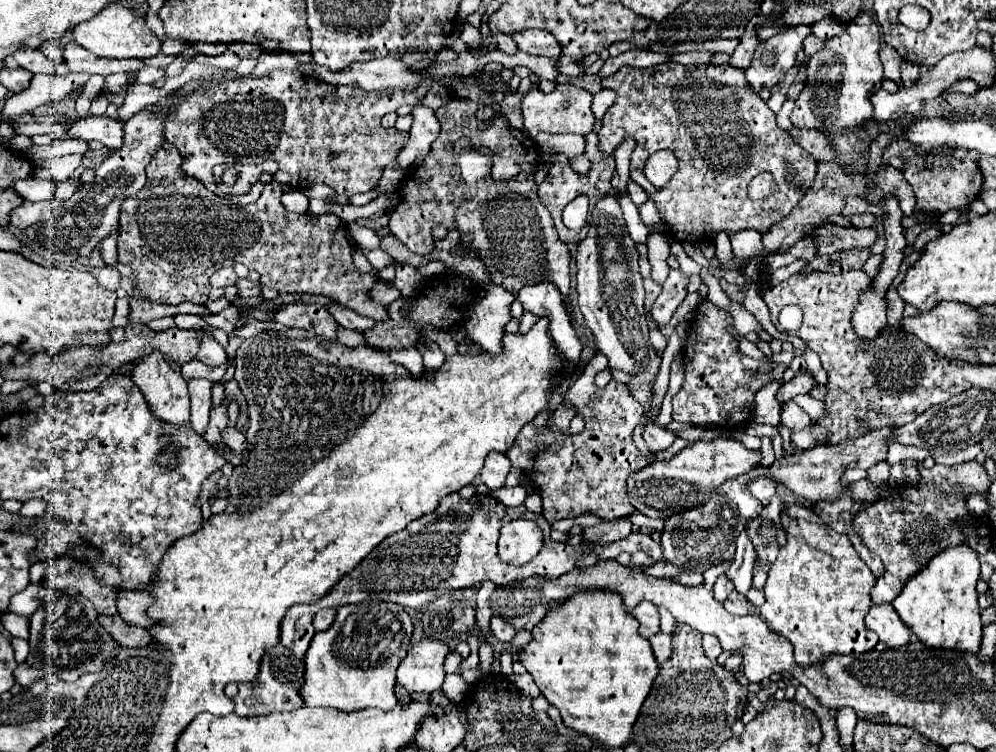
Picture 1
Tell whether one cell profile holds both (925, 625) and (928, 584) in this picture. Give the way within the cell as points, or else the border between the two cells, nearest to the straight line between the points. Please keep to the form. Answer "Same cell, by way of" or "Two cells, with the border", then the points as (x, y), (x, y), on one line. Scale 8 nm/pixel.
Same cell, by way of (935, 605)

